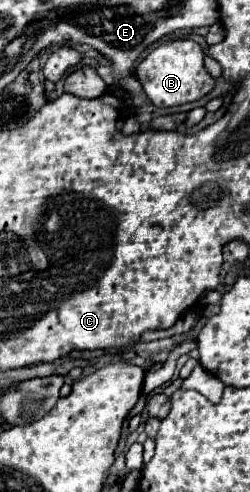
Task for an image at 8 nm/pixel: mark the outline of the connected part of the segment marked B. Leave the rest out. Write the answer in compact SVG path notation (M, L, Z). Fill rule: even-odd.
M175 40L151 50L149 56L135 66L133 76L141 82L149 100L159 108L197 102L215 88L215 78L207 72L203 58L205 50L195 40Z

